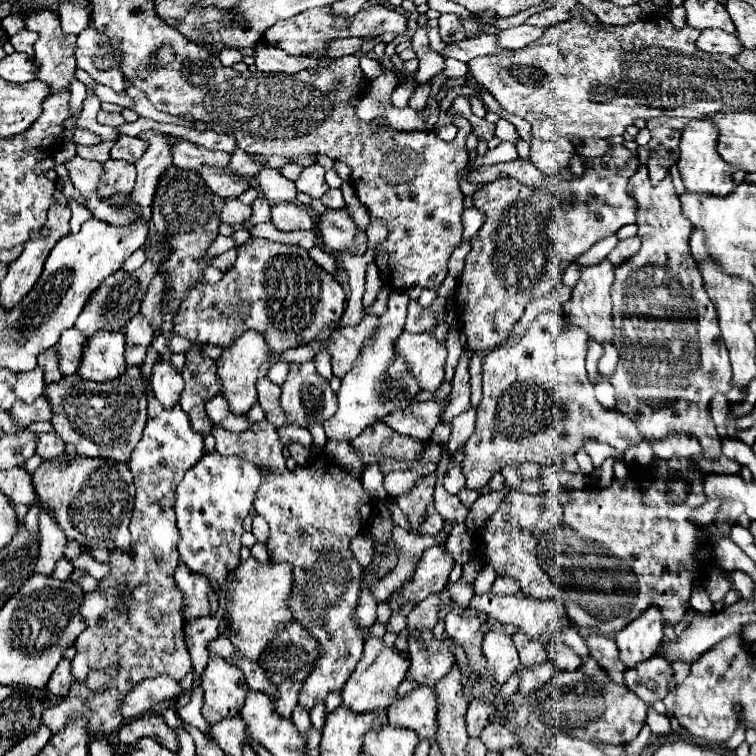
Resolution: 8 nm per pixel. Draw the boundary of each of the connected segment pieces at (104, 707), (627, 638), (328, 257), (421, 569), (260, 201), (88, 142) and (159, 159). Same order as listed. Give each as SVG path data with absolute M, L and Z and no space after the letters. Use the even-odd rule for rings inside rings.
M151 390L147 400L147 426L129 460L137 488L129 524L133 536L131 550L113 550L109 560L111 586L85 594L81 614L85 616L87 628L75 640L77 654L71 662L71 690L59 706L43 712L43 724L49 726L53 734L59 732L69 718L85 714L89 718L91 736L109 736L123 724L123 718L119 718L119 704L125 692L145 678L169 674L175 680L181 680L191 670L191 658L183 634L183 594L173 582L173 572L179 564L179 532L175 526L173 494L175 486L183 480L185 470L203 456L203 436L193 432L189 414L179 404L173 408L161 408ZM121 594L129 594L131 598L123 598ZM113 662L119 664L119 672L109 682L109 688L105 692L89 692L85 686L87 672L91 668L107 668Z
M647 608L639 618L629 622L617 632L615 642L621 652L621 660L627 668L643 662L659 652L663 640L663 618L659 608Z
M315 246L315 248L309 250L309 256L311 256L317 264L321 264L321 268L325 268L325 270L331 272L331 274L335 274L335 268L337 268L337 266L335 266L335 258L333 258L331 252Z
M439 546L426 549L419 560L415 574L407 582L403 582L403 586L397 592L389 596L387 604L391 606L391 610L399 610L401 604L405 602L419 604L429 594L439 594L447 584L447 576L453 564L455 564L453 556L441 550Z
M257 196L251 206L253 206L253 216L251 216L251 220L245 226L255 226L255 224L271 220L271 206L269 206L269 202L265 198Z
M77 129L72 138L72 142L75 144L81 144L86 146L97 145L100 143L100 138L96 134L86 130L86 129Z
M155 130L141 132L139 138L147 140L149 148L147 148L145 156L141 156L141 160L137 160L137 164L135 164L135 168L137 168L137 184L135 184L135 188L131 192L131 198L139 206L141 216L145 220L149 220L151 218L151 202L153 202L157 182L159 182L161 174L173 164L169 146L177 138L171 138L167 134L155 132Z

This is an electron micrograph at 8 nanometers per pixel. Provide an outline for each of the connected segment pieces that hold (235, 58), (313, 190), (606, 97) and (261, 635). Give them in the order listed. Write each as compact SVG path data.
M227 48L219 54L219 62L223 66L233 66L235 62L241 62L241 58L243 58L243 54L239 50L233 50L233 48Z
M317 162L303 168L303 172L295 180L295 184L297 184L299 192L307 192L311 198L321 198L329 190L329 186L325 182L325 170Z
M579 4L579 8L571 10L569 20L551 26L541 40L529 44L527 48L503 50L493 56L473 58L467 66L473 80L483 90L491 92L505 112L515 114L531 124L533 138L609 138L621 136L625 126L631 126L637 118L645 122L657 116L703 118L715 112L749 108L749 98L755 92L755 76L743 70L735 58L697 50L697 36L699 30L689 26L677 30L667 18L661 18L659 14L627 26L603 24L589 8Z
M249 558L245 562L239 564L239 568L235 570L235 586L233 592L229 596L229 592L225 592L227 598L227 618L231 620L231 626L237 630L237 634L233 634L233 628L229 628L229 640L237 646L237 656L239 658L249 658L249 660L257 660L259 654L265 650L265 646L279 634L277 626L285 626L293 620L293 614L289 612L289 592L293 588L293 568L289 568L287 564L261 564L255 558Z

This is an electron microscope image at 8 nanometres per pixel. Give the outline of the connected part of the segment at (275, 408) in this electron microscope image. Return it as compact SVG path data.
M261 378L257 382L257 394L259 394L259 404L261 408L265 410L265 418L275 424L277 428L279 426L287 426L289 424L289 416L285 416L285 412L281 412L281 404L279 404L279 398L281 398L281 386L273 384L269 378Z

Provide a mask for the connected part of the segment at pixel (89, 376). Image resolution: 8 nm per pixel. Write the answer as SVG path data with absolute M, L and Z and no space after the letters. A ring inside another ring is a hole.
M97 332L87 338L85 352L77 374L85 380L107 382L125 370L125 334L123 332Z

